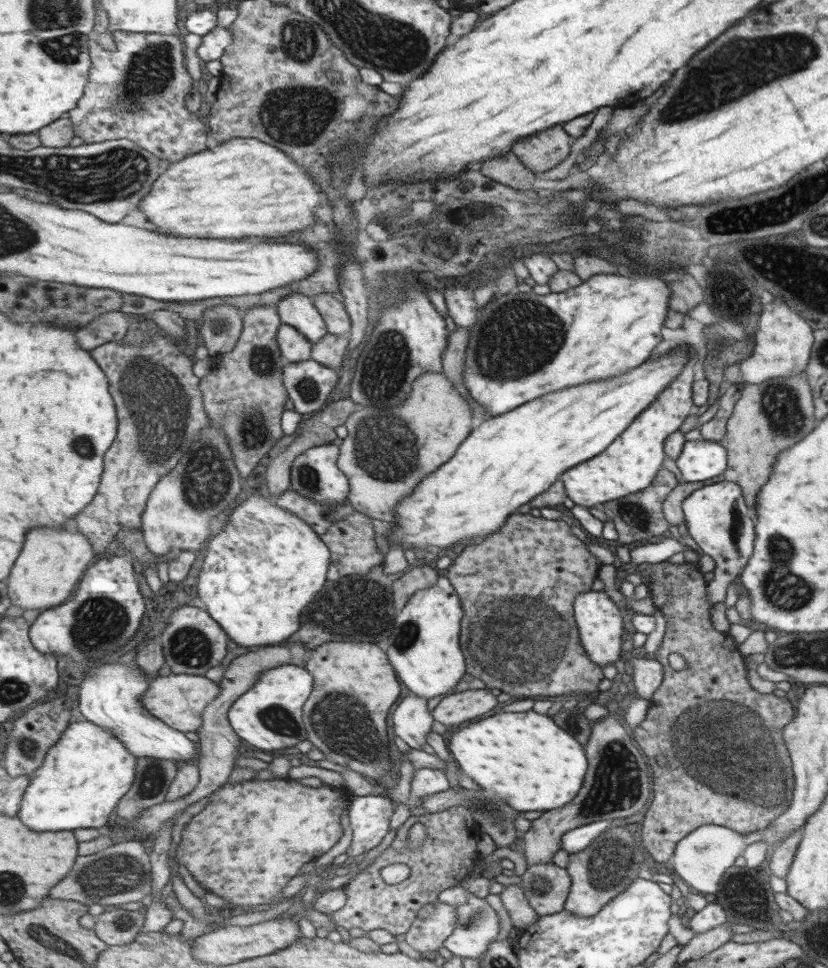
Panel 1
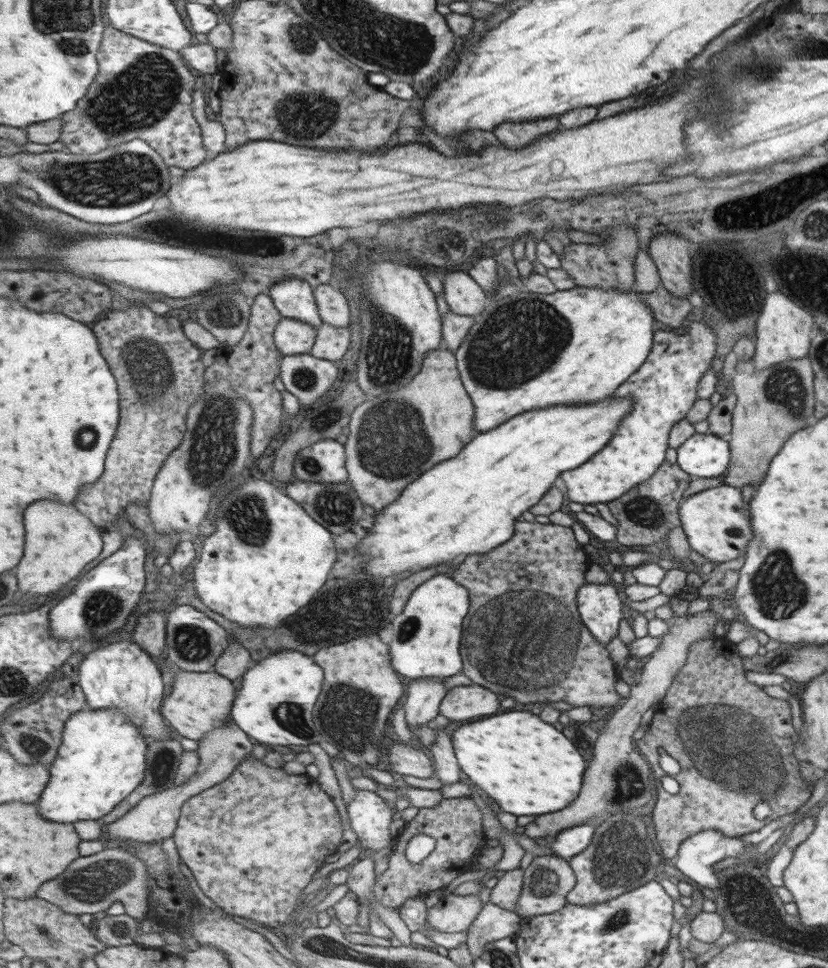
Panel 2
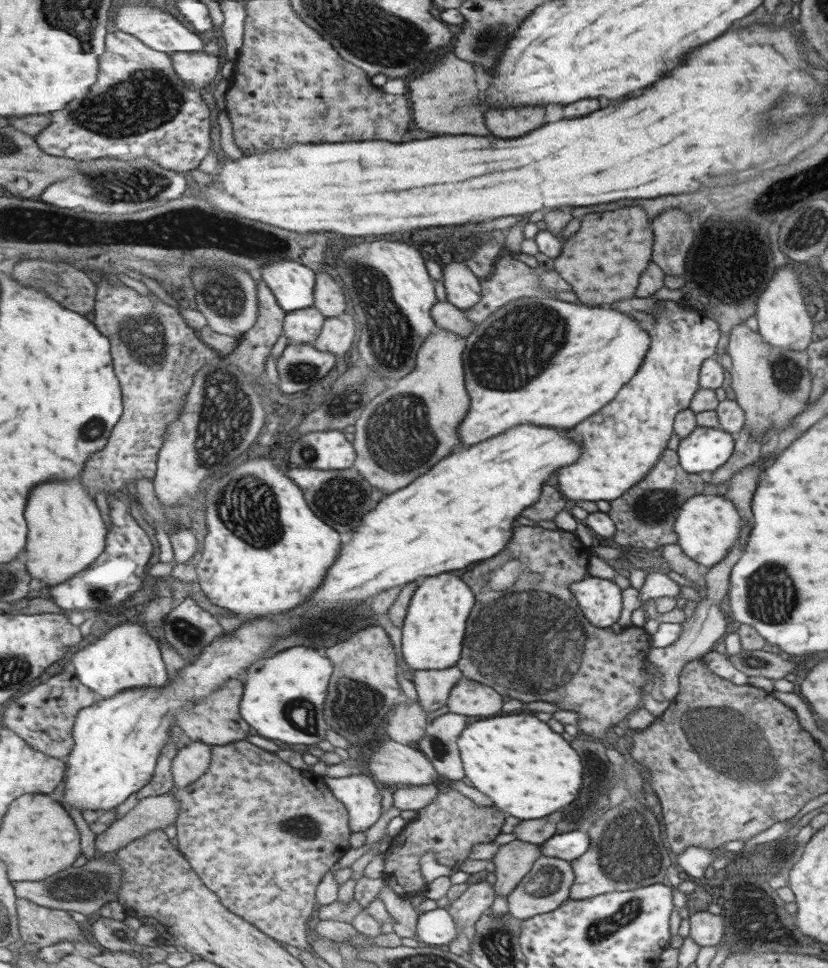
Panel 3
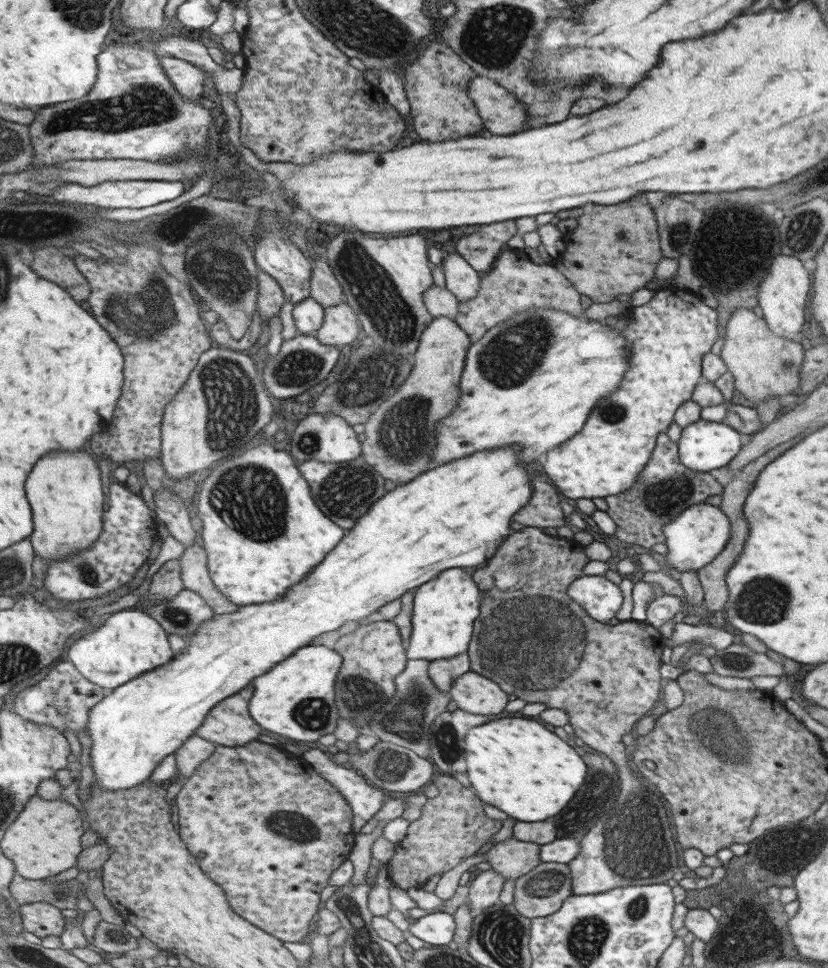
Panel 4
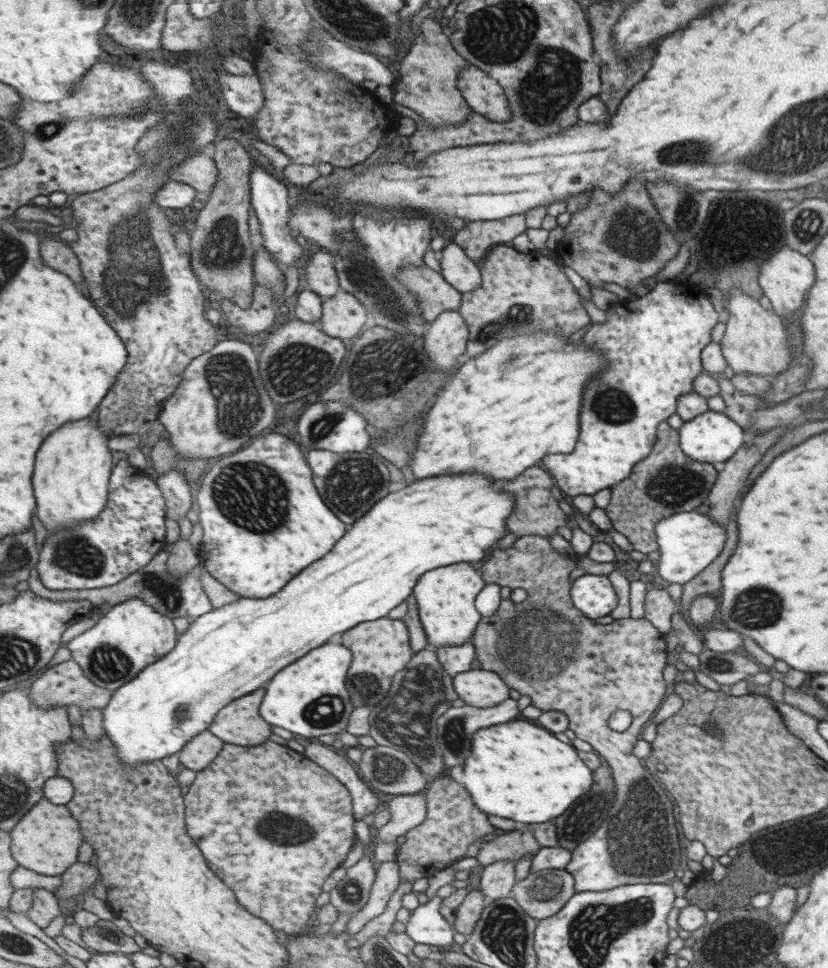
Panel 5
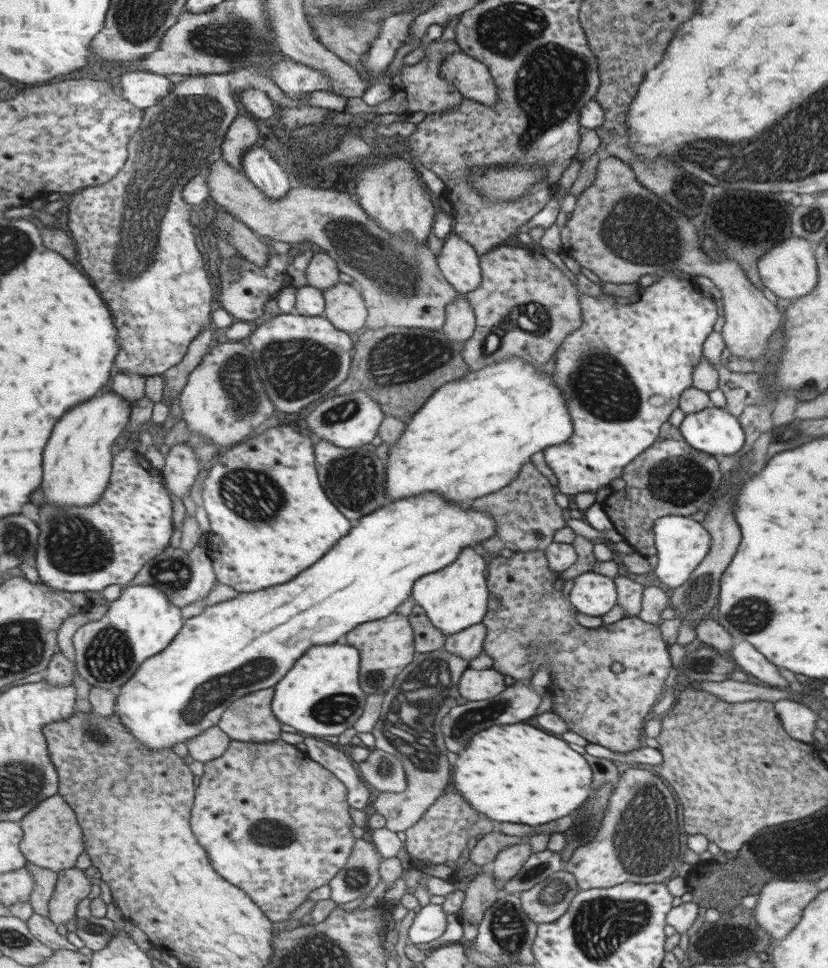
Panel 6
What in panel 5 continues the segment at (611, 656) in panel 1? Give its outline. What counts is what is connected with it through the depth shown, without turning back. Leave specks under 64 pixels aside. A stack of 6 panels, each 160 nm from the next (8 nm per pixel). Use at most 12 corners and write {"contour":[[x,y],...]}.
{"contour":[[605,575],[571,583],[571,602],[587,618],[607,616],[617,604]]}

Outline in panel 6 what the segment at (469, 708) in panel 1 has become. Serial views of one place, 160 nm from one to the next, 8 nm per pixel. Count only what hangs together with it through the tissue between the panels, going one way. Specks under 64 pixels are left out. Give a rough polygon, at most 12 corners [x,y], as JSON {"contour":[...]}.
{"contour":[[467,668],[457,691],[473,705],[505,688],[493,669]]}

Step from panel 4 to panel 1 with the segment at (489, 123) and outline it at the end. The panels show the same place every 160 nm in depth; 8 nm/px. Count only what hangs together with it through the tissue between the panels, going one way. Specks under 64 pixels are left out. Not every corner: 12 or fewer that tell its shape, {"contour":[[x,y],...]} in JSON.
{"contour":[[561,126],[515,142],[511,152],[531,172],[545,172],[569,152]]}

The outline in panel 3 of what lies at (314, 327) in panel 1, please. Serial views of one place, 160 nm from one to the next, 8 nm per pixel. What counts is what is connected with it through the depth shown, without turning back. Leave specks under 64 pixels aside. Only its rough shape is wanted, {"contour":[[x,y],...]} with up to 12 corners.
{"contour":[[301,260],[262,268],[279,305],[314,307],[317,271]]}

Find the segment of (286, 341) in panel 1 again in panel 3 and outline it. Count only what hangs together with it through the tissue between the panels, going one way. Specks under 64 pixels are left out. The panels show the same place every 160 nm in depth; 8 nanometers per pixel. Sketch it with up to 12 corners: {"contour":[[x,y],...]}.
{"contour":[[317,307],[291,311],[287,346],[312,343],[326,317]]}

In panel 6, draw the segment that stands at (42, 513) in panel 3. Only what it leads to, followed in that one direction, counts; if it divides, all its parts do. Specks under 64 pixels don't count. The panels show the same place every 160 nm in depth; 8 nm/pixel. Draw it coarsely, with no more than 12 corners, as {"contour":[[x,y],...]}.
{"contour":[[115,391],[69,410],[47,446],[45,496],[97,503],[131,420]]}

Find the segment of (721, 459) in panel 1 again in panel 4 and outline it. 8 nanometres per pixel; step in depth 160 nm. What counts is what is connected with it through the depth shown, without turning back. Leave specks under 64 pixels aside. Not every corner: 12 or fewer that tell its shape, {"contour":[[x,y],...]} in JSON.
{"contour":[[700,418],[681,429],[683,466],[726,466],[742,448],[734,427]]}

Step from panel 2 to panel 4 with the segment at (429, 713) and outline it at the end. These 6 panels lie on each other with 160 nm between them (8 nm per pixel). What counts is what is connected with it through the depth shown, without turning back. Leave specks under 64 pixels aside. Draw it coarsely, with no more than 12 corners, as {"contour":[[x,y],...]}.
{"contour":[[466,653],[429,661],[435,690],[448,692],[453,680],[470,670]]}

